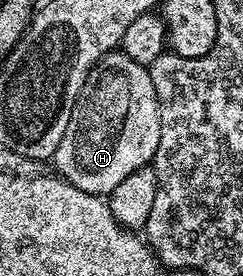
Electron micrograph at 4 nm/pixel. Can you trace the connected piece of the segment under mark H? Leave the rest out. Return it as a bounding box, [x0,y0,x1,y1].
[53,49,160,197]

